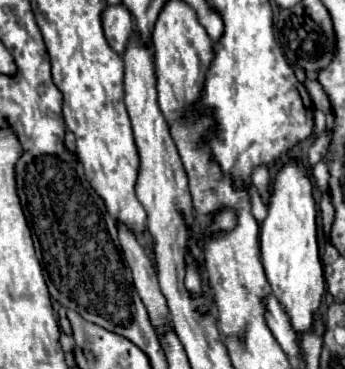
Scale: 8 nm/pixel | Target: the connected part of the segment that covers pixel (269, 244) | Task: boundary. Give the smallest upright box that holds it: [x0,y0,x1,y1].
[260,160,326,338]

